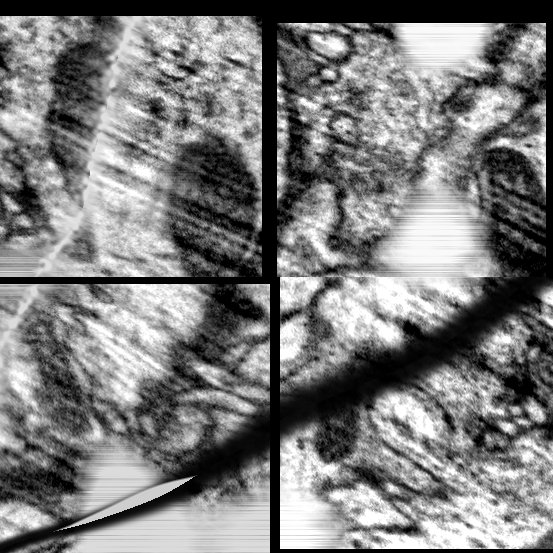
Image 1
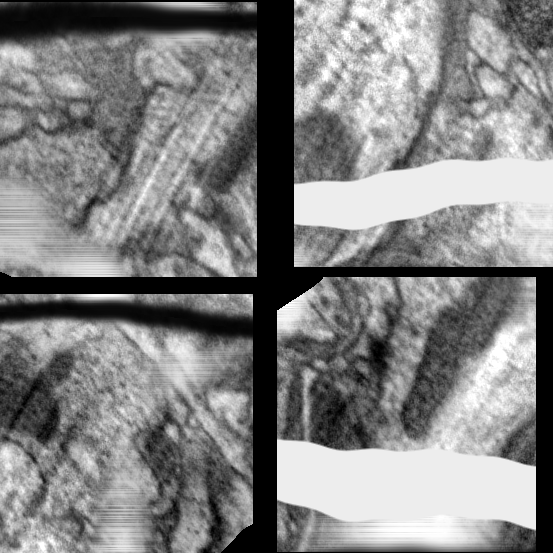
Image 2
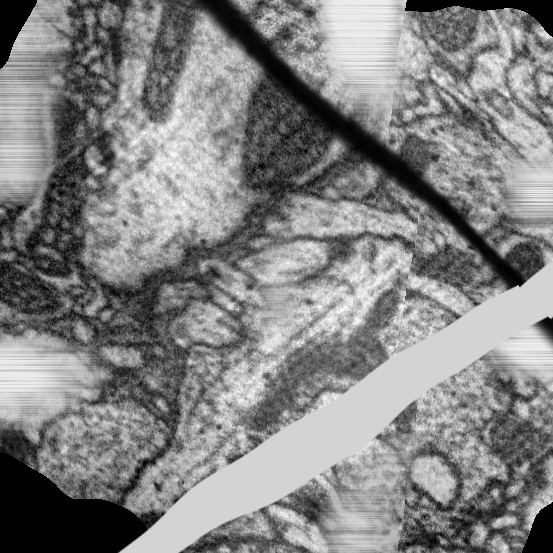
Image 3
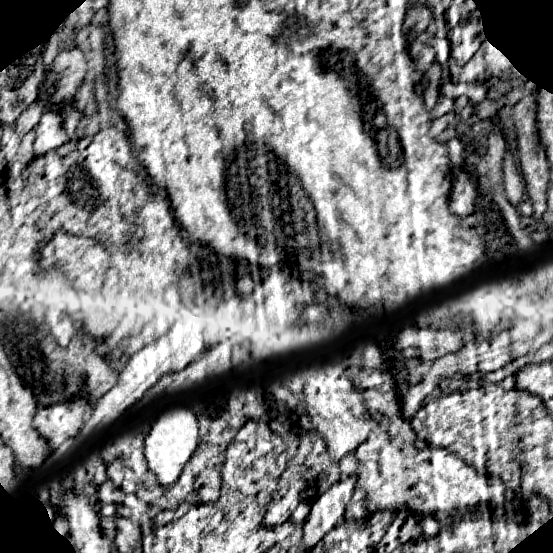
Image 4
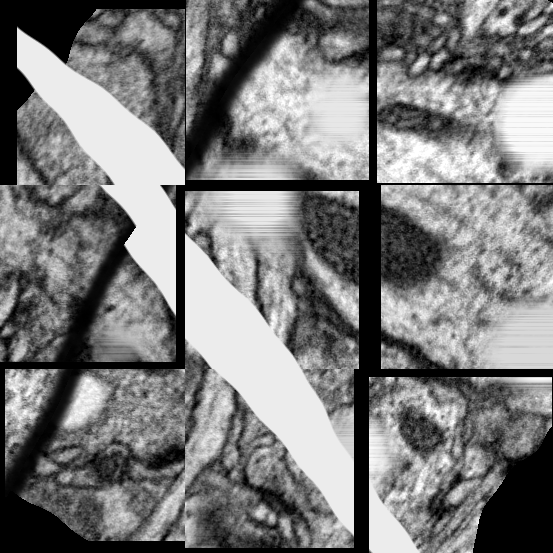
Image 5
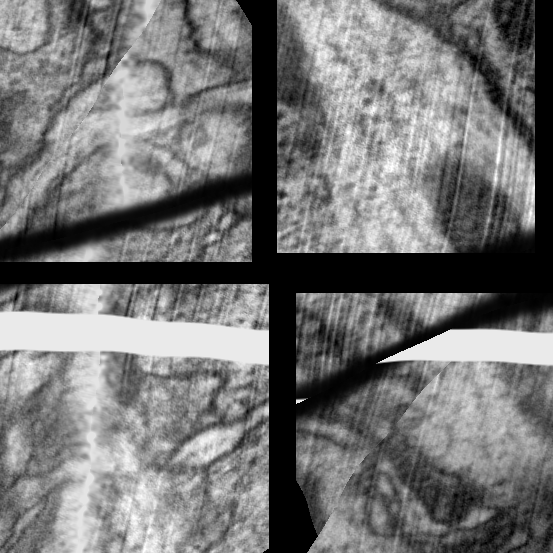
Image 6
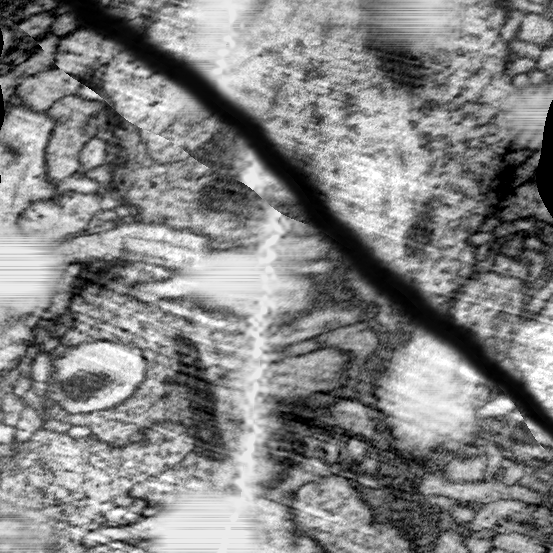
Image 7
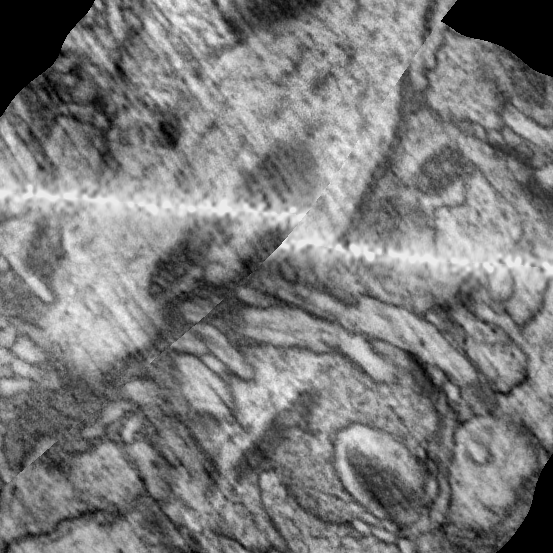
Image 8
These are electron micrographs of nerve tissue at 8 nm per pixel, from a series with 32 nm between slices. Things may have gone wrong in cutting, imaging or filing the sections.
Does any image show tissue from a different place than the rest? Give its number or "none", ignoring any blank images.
none

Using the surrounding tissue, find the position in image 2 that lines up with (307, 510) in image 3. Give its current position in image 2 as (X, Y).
(223, 227)

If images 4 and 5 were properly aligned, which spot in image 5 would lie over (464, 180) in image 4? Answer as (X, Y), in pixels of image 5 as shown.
(352, 46)

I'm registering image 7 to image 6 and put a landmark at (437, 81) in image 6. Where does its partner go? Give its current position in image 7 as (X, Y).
(253, 93)

